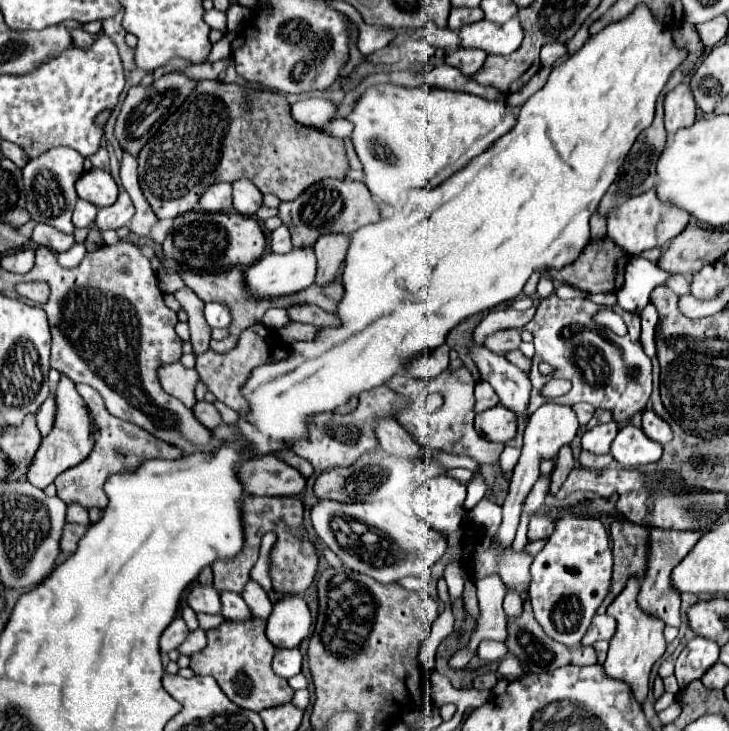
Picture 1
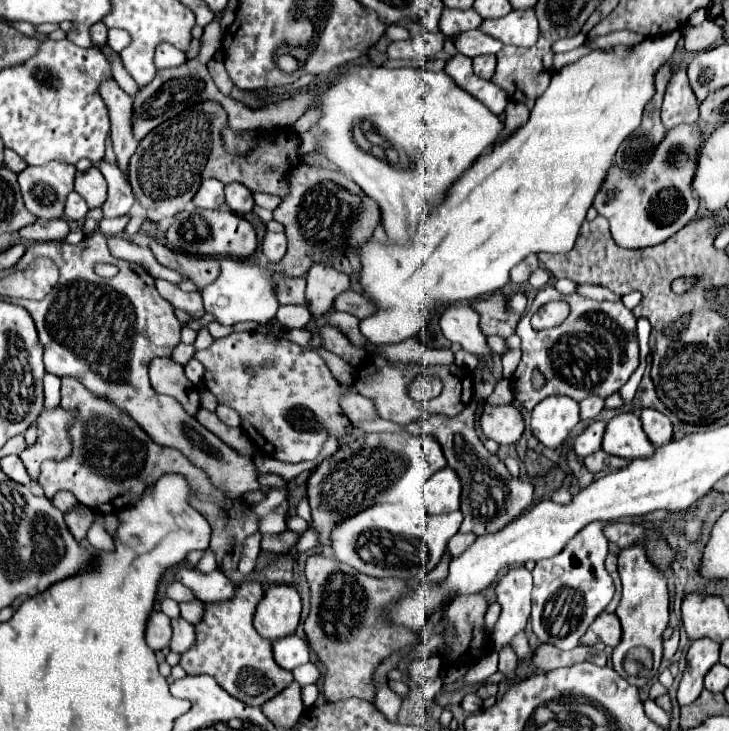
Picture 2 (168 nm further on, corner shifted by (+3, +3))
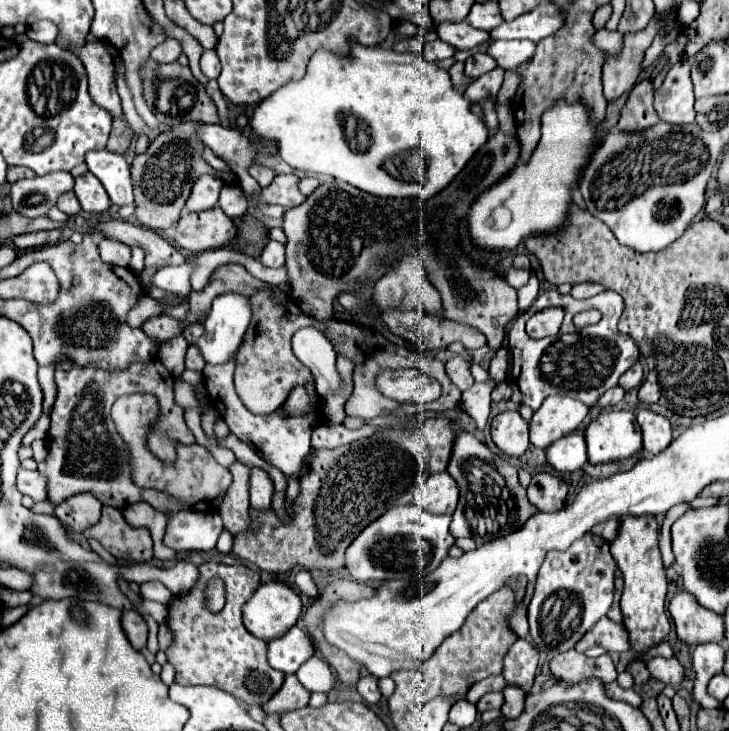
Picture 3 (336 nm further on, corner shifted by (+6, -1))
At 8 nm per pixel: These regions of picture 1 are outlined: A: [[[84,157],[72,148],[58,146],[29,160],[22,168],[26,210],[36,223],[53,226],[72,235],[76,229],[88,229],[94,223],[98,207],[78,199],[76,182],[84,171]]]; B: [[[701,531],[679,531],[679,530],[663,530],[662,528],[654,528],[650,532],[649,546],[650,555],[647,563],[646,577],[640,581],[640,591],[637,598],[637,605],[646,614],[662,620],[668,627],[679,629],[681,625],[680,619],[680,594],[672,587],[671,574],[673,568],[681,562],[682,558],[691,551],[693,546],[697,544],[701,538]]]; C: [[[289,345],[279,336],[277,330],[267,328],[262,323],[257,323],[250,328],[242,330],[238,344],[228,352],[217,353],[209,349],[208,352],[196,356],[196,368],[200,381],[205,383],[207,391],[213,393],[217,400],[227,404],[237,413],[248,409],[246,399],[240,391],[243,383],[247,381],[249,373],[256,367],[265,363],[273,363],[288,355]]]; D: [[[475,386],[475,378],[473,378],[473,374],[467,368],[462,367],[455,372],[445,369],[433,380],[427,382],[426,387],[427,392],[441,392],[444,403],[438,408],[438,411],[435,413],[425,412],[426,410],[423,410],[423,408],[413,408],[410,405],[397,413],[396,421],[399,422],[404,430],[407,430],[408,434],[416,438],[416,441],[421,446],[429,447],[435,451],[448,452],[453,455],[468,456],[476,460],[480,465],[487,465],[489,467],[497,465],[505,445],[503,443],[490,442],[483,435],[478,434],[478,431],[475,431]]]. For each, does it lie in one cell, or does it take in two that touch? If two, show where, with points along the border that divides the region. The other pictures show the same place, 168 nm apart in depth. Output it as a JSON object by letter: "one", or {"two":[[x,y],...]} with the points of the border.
{"A":{"two":[[78,199],[75,202],[71,215],[71,221],[76,228]]},"B":"one","C":"one","D":"one"}

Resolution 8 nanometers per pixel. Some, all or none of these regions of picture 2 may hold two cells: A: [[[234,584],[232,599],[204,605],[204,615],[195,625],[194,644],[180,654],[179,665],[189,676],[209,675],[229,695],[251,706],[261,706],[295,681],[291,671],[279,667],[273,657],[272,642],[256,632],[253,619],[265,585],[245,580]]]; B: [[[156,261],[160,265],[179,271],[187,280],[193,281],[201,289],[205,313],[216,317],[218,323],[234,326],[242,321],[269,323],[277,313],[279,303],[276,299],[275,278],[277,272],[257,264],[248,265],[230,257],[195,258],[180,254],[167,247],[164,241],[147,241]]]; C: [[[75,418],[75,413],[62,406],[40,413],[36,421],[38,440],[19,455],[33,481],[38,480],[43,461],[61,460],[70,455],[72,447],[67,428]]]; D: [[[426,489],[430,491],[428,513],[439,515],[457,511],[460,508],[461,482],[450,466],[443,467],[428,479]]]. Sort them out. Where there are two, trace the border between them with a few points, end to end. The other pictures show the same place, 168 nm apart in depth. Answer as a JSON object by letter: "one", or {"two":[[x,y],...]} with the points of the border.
{"A":"one","B":{"two":[[218,258],[219,273],[201,290]]},"C":"one","D":"one"}

